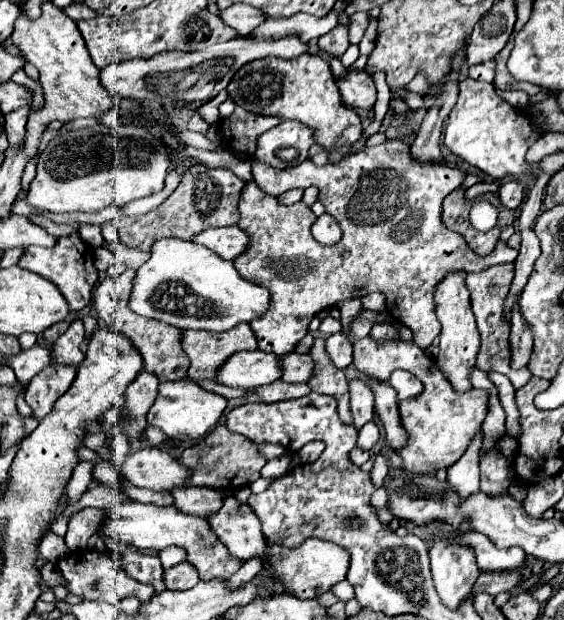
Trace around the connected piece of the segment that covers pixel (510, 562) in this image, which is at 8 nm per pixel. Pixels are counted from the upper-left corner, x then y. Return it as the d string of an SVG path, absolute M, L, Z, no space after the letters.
M462 534L458 538L460 546L468 546L474 550L476 564L482 572L504 572L504 570L516 570L524 564L524 550L522 548L496 548L490 538L484 534Z

